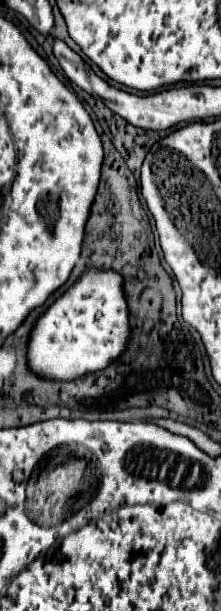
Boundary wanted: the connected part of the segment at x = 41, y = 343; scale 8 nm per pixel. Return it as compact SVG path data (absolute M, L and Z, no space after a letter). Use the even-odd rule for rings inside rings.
M87 270L35 324L29 340L29 368L41 378L73 380L105 368L129 342L129 310L121 276L113 270Z

